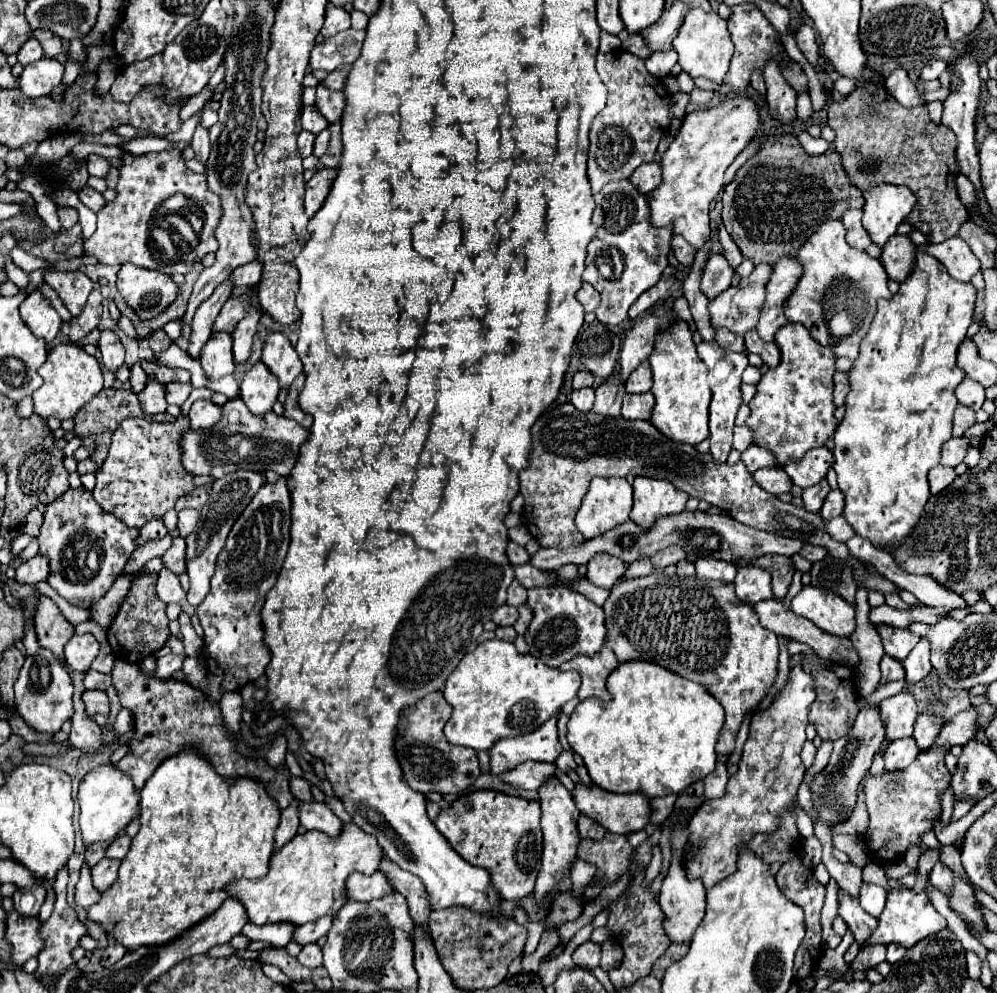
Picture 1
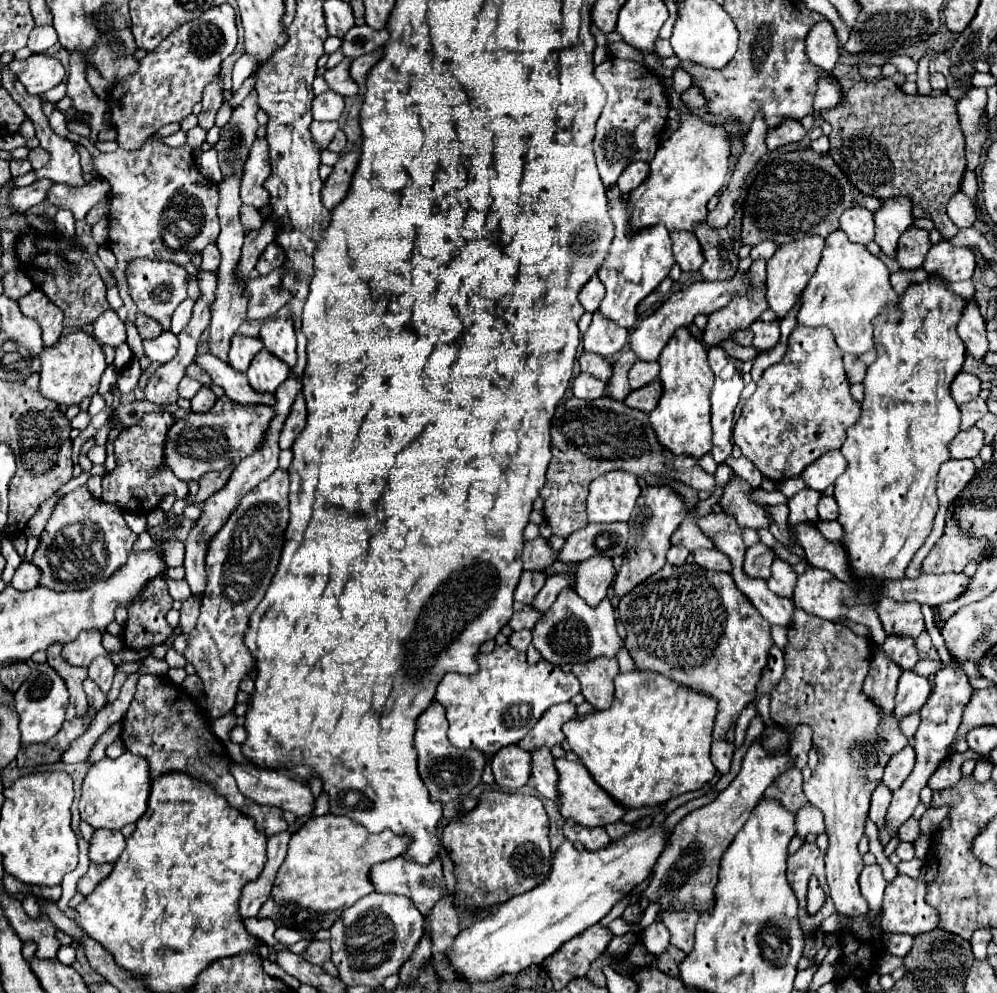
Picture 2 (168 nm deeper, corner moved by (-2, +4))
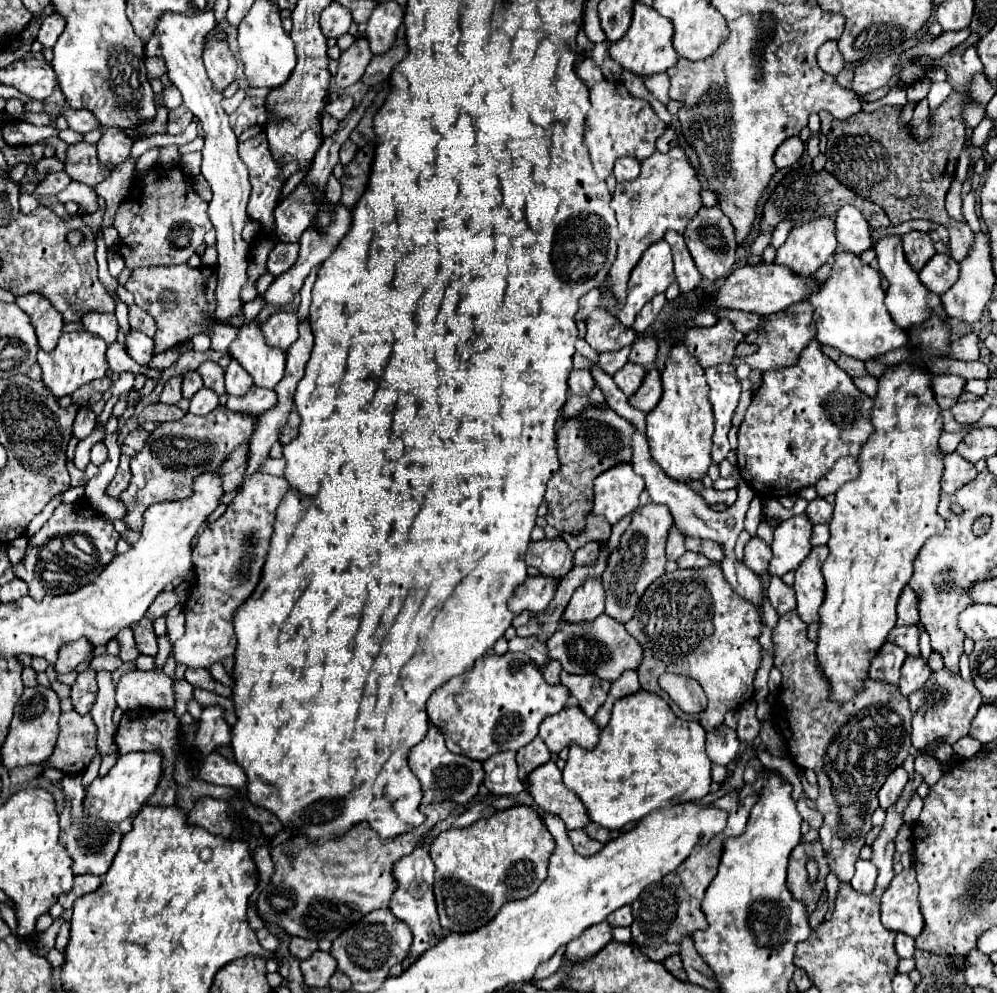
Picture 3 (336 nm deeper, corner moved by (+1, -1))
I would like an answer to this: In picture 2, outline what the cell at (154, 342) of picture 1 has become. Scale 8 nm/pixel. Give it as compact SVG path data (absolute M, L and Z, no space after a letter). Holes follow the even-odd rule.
M137 313L135 325L137 325L137 329L139 329L139 335L141 335L143 339L155 339L159 333L163 333L161 325L159 325L155 319L151 319L151 317L143 315L143 313Z

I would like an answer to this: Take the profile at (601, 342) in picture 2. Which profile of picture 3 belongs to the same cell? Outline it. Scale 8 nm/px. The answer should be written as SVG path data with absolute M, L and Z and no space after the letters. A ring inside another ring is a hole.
M594 310L586 318L586 326L588 326L588 332L586 332L584 340L596 352L616 352L624 346L630 346L634 342L634 334L636 334L634 330L620 326L620 322L604 310Z

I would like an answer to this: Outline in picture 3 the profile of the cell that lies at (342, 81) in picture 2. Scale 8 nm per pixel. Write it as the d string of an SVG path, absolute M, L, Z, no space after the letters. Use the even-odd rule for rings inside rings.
M356 38L356 42L342 52L338 60L338 72L334 76L336 86L348 88L360 80L360 74L364 74L364 66L368 66L372 58L372 52L368 48L366 38Z

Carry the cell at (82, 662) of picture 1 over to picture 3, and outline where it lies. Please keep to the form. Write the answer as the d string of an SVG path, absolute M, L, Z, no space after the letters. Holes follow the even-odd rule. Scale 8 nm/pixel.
M80 638L80 640L60 648L58 662L56 662L54 668L56 668L58 674L68 674L68 672L76 670L78 664L82 664L88 658L92 658L92 652L94 652L92 642L88 642L86 638Z

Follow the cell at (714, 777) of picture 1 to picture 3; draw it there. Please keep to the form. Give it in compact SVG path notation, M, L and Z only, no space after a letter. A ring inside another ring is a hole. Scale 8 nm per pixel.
M720 726L720 730L712 730L706 736L706 754L714 764L726 766L730 760L734 760L738 752L738 736L728 726Z

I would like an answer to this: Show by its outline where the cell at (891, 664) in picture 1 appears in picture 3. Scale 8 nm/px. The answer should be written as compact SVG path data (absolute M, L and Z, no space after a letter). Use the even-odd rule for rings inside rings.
M902 626L902 628L892 628L888 638L888 642L896 644L898 648L902 648L908 656L918 658L920 656L920 648L918 648L918 626Z

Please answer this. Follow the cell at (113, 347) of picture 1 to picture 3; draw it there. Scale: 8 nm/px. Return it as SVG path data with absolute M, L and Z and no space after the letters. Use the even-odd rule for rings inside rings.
M86 314L84 328L96 336L100 336L106 344L114 344L118 336L118 322L114 314Z

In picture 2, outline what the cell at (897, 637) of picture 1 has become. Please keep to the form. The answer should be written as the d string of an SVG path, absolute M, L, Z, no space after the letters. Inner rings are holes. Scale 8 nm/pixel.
M883 597L877 603L877 613L887 635L907 635L917 639L925 631L921 605L917 601L899 603L895 599Z

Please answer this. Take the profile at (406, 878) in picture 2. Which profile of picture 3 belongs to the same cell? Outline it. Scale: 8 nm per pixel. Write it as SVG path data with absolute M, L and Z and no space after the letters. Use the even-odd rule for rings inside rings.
M480 802L470 804L470 806L464 810L464 814L452 816L452 818L448 818L448 820L436 824L436 826L422 838L422 842L414 848L412 854L400 858L400 860L394 864L394 870L392 870L392 872L394 872L394 880L396 880L396 890L394 890L394 894L392 894L390 908L392 908L394 916L400 918L400 920L404 920L404 922L408 924L408 928L412 930L412 934L414 934L412 948L410 948L408 956L404 958L402 968L408 968L410 964L414 964L426 950L430 950L432 946L436 946L436 942L440 942L440 940L446 936L446 932L442 930L442 926L440 926L440 922L438 922L438 912L436 912L436 898L434 898L434 870L436 870L436 866L434 866L432 858L430 858L430 844L432 844L432 840L434 840L440 832L444 832L444 830L448 830L448 828L452 828L452 826L454 826L454 828L470 826L470 824L476 822L478 818L492 816L494 812L496 812L494 808L484 806L484 804L480 804Z

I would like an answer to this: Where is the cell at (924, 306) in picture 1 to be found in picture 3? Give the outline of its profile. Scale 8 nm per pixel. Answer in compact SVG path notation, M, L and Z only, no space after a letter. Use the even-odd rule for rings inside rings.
M932 314L922 324L908 328L908 344L918 358L908 358L896 366L884 370L878 378L878 394L874 398L870 422L874 432L858 454L860 476L846 482L836 490L834 518L830 522L830 554L822 566L826 580L826 600L820 608L820 632L818 632L818 662L822 672L830 680L832 700L854 698L860 682L868 676L870 660L876 650L886 642L888 632L896 624L896 602L902 588L912 578L912 562L924 542L944 530L944 518L936 512L940 498L940 478L944 472L944 454L938 448L938 440L944 432L944 420L940 406L932 394L932 378L924 366L926 358L948 358L950 354L948 318Z

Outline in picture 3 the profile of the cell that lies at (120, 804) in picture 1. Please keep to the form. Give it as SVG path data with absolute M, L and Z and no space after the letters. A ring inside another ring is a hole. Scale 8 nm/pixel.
M130 752L118 756L118 762L110 768L110 772L102 778L96 778L88 786L84 798L84 812L102 822L114 822L114 824L120 824L126 818L134 818L156 790L162 772L160 762L162 758L156 752Z

